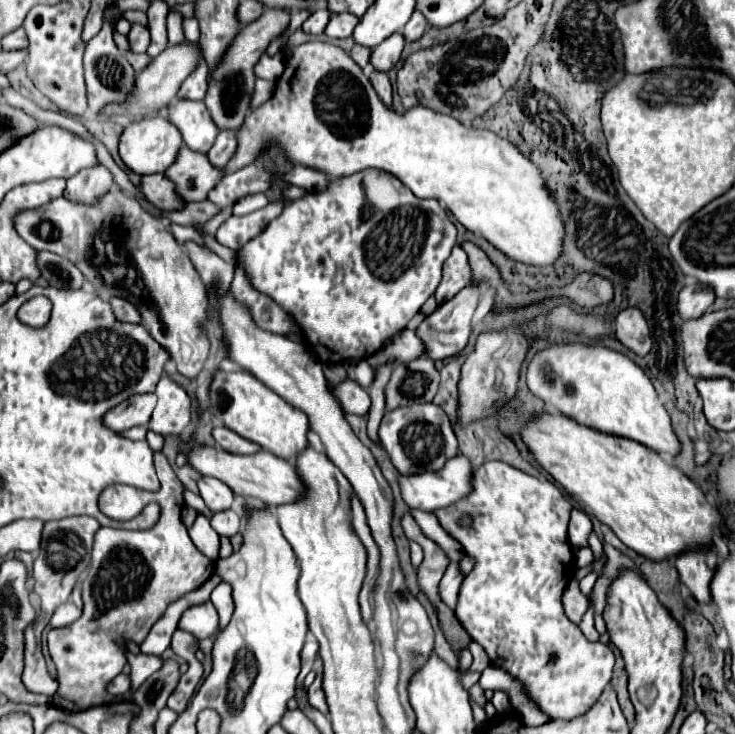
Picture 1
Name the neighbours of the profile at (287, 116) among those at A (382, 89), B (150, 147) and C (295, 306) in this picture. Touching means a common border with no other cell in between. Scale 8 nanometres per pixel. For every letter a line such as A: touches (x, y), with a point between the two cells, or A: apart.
A: touches (376, 92)
B: apart
C: touches (420, 197)

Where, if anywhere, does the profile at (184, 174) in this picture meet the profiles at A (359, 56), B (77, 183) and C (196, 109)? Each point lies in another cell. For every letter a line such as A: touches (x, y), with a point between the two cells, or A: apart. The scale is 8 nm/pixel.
A: apart
B: apart
C: touches (194, 150)

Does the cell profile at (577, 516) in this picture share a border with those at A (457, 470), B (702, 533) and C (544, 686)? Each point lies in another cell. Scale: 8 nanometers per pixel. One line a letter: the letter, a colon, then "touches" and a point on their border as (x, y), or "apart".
A: apart
B: touches (584, 511)
C: touches (567, 529)

